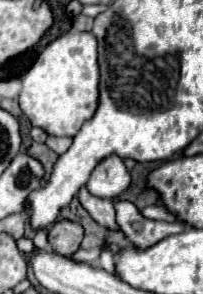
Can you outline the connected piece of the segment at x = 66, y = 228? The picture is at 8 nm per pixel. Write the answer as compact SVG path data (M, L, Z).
M59 220L49 228L47 240L57 254L73 256L83 240L83 228L71 220Z

